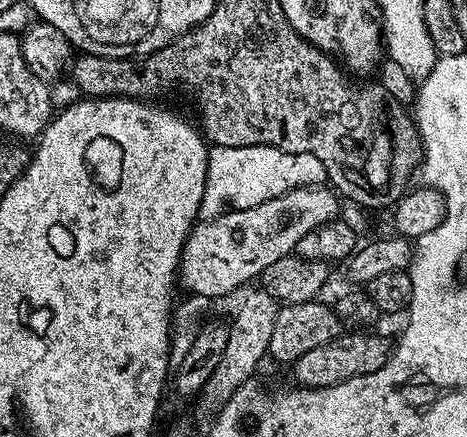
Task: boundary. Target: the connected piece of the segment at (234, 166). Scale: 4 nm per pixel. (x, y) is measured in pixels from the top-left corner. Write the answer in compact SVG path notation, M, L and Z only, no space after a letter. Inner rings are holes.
M238 146L213 147L208 153L208 174L204 197L200 203L201 221L218 219L229 210L253 208L270 198L278 198L291 188L320 186L325 183L326 169L323 160L308 152L283 152L281 148Z

